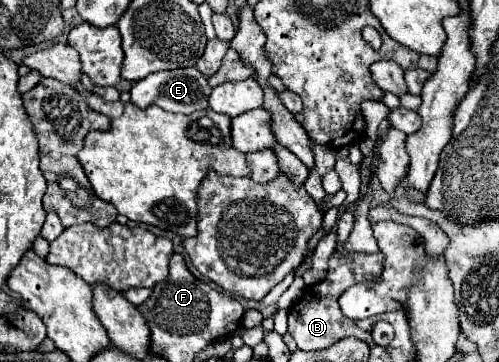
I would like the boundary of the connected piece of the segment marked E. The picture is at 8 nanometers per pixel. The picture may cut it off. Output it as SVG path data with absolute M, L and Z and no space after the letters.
M180 68L180 70L164 70L146 76L144 80L138 80L132 84L132 104L138 108L148 108L152 104L168 110L168 112L178 112L178 114L192 114L196 110L206 110L208 108L208 98L210 98L212 86L208 80L196 70L196 68Z

